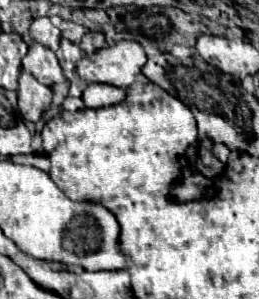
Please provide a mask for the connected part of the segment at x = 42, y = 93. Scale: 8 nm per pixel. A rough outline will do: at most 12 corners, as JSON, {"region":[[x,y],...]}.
{"region":[[19,74],[17,108],[37,122],[51,104],[51,90],[31,74]]}

